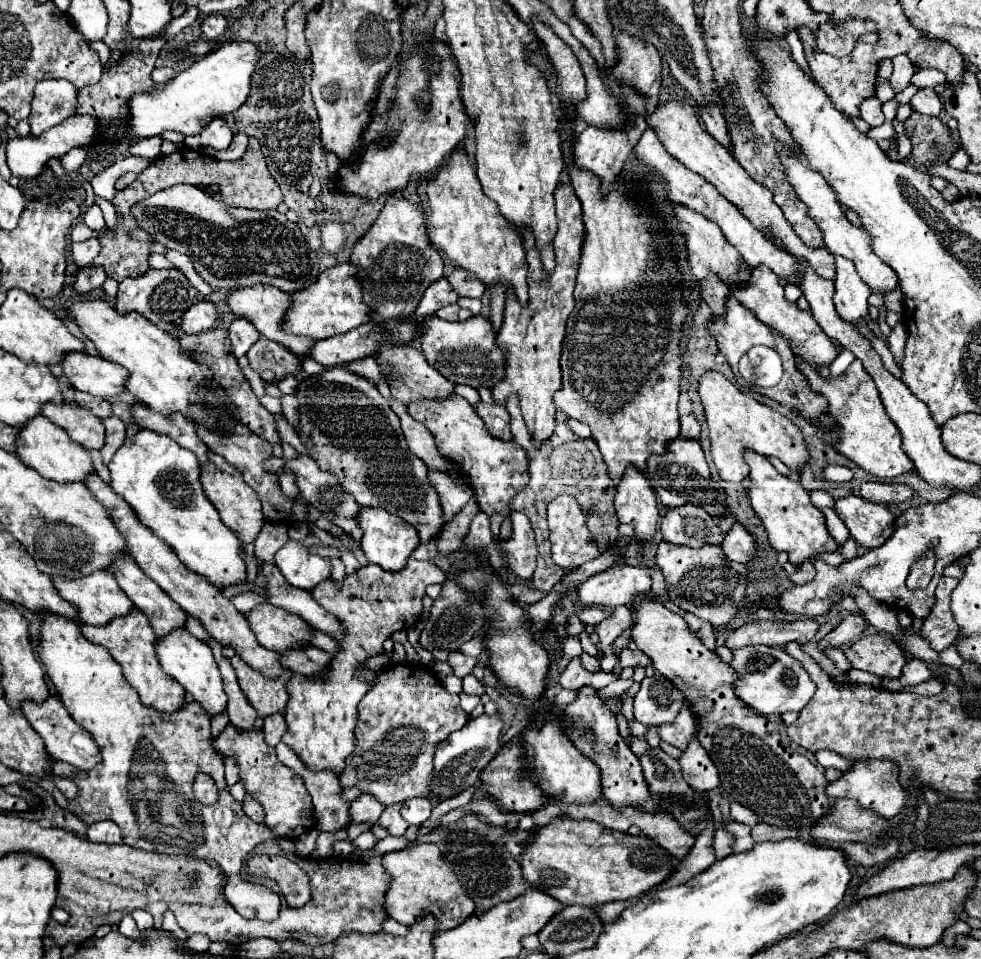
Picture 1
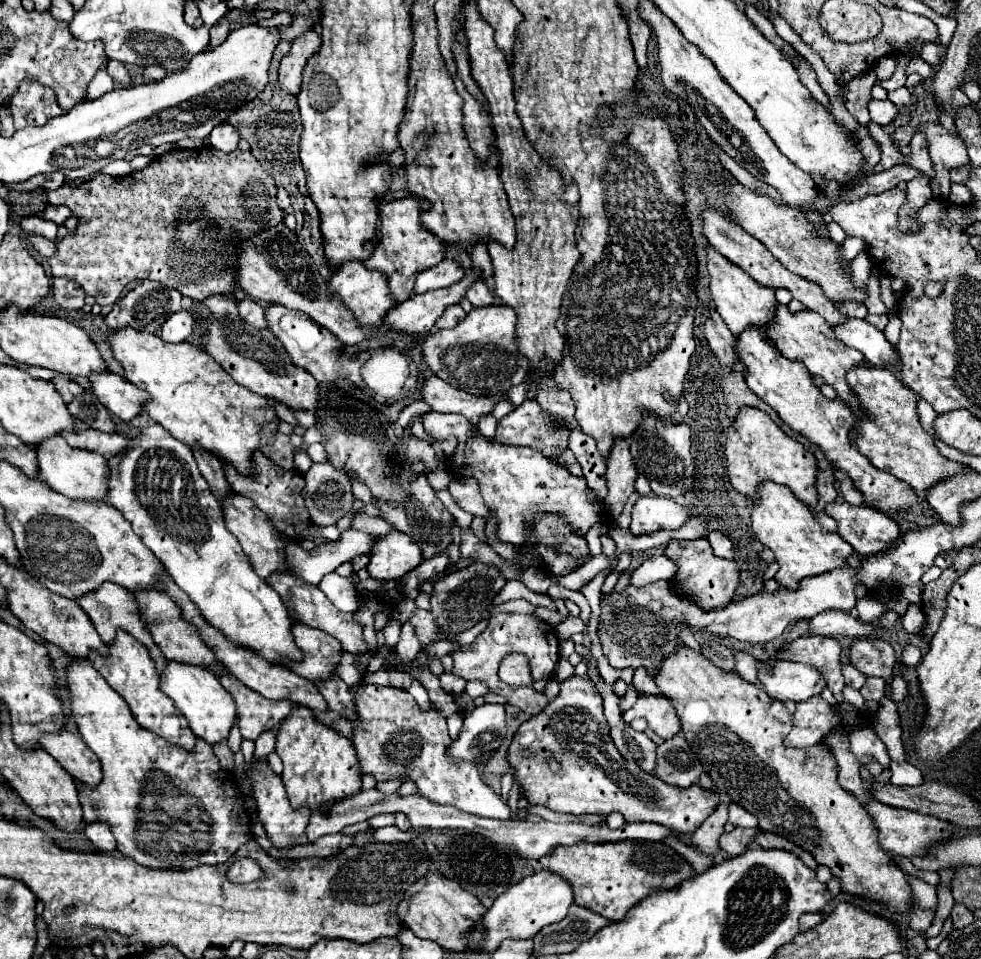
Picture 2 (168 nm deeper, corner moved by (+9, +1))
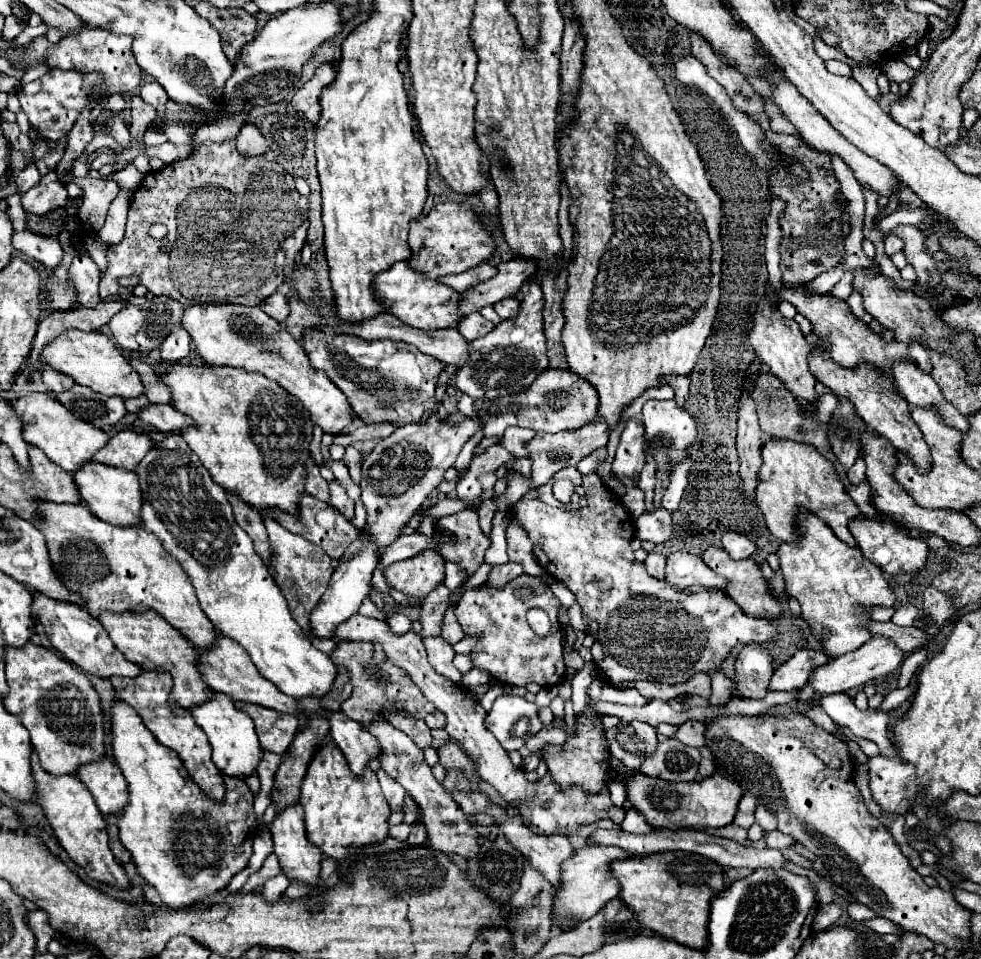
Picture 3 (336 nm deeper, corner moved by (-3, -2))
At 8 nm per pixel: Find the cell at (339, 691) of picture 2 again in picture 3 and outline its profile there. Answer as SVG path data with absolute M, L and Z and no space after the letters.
M379 719L373 721L369 727L365 727L371 735L377 737L377 741L381 743L383 755L381 755L381 767L385 769L385 773L389 777L393 777L397 783L403 785L403 789L407 791L409 797L413 797L413 801L417 801L417 805L421 805L421 823L427 827L427 835L431 841L431 847L437 851L443 851L447 855L459 855L463 859L473 859L477 857L477 849L479 849L479 831L475 829L475 825L467 819L467 815L461 811L461 807L453 801L453 797L449 793L445 793L445 789L441 787L439 781L435 781L431 767L425 763L423 751L399 729L395 729L389 721Z

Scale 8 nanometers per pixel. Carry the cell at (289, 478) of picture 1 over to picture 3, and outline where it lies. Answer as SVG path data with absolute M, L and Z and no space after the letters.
M313 459L307 461L307 485L305 485L305 491L321 501L329 501L329 487L327 487L327 481L321 477L319 473L319 467L313 463Z

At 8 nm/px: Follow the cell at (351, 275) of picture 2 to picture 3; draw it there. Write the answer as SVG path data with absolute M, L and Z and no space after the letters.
M407 261L395 263L391 269L379 273L375 277L375 293L383 301L387 313L395 315L403 323L417 327L417 329L445 329L445 327L457 327L463 315L459 313L459 301L461 295L455 289L449 289L447 285L441 285L437 279L427 279L423 273L417 273L413 267L409 267Z

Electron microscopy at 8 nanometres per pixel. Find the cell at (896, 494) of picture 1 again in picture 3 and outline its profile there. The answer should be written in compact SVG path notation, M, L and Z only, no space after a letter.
M861 453L857 455L857 461L853 463L853 467L847 471L847 477L849 477L849 483L853 483L853 485L859 485L865 481L865 461L863 461Z

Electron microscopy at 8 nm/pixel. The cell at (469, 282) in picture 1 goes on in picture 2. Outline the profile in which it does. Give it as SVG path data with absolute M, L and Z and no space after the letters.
M477 280L473 286L469 286L469 290L465 292L465 298L473 306L489 306L489 304L493 304L493 296L491 296L487 284L481 282L481 280Z

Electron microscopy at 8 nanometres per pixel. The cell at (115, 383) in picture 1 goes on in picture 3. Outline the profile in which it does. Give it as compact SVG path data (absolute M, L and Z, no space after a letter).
M149 405L139 413L139 417L161 433L181 433L189 429L189 425L193 425L193 421L187 415L179 413L171 405Z

